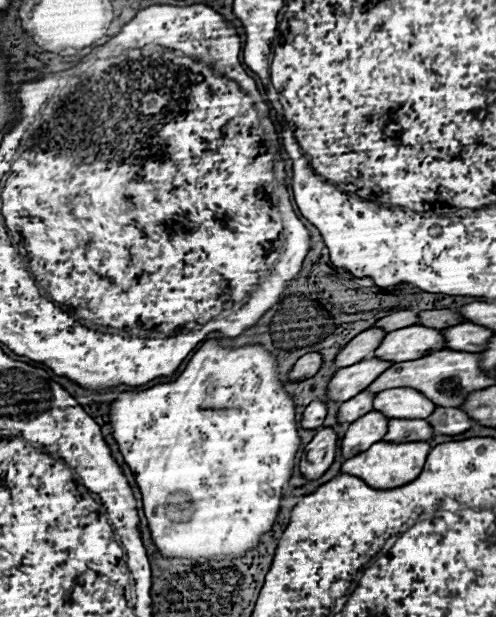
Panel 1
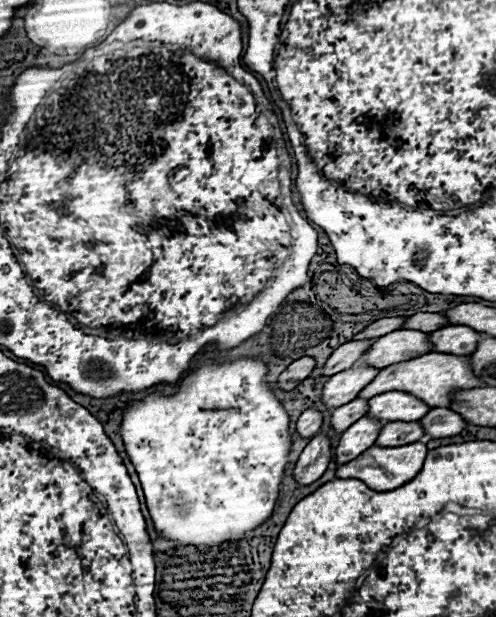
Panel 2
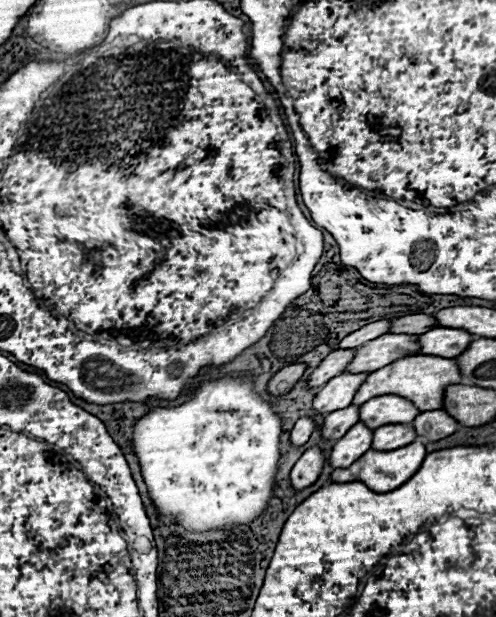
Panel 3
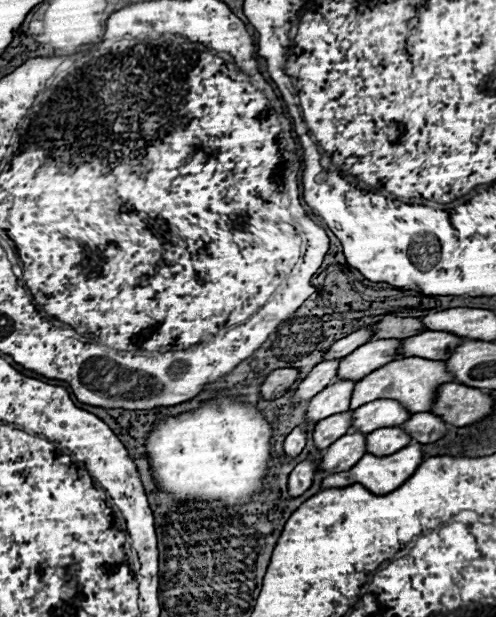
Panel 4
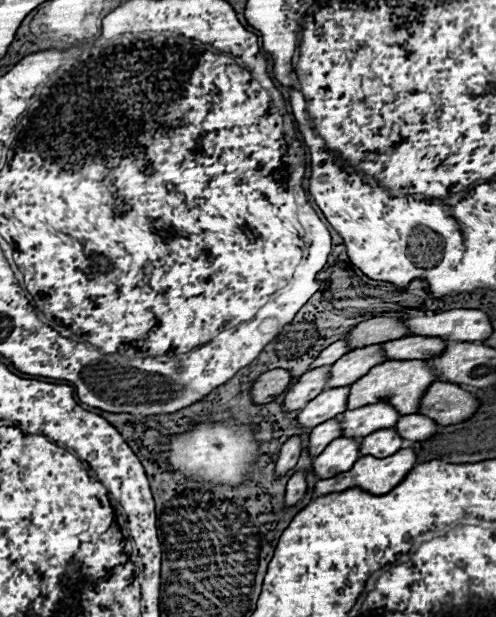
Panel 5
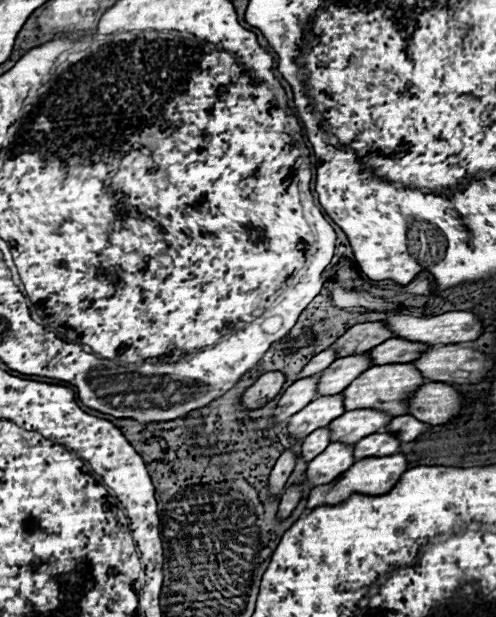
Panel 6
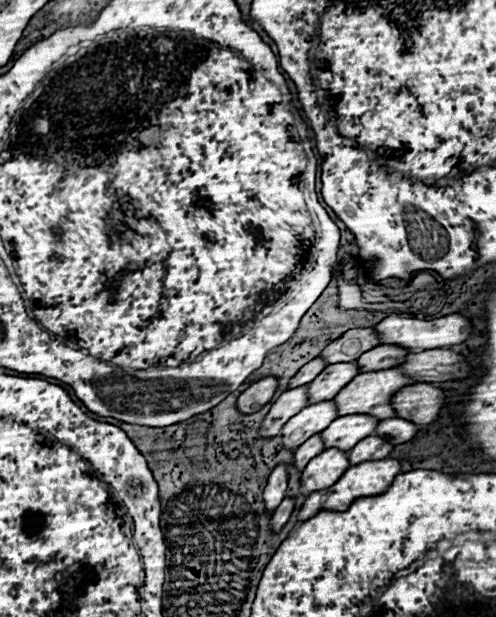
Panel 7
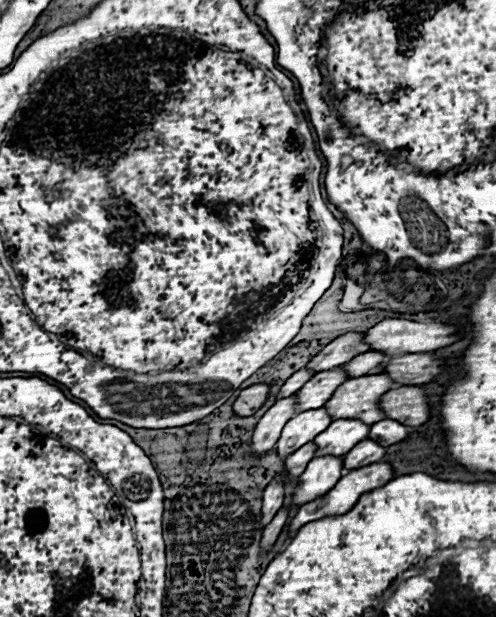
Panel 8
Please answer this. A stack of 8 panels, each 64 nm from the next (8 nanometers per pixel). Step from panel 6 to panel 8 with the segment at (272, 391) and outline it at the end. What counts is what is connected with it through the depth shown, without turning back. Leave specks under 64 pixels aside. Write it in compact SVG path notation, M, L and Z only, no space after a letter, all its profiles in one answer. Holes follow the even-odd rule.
M256 384L250 388L244 388L240 396L234 402L234 414L236 416L252 416L266 400L268 396L268 386L266 384Z

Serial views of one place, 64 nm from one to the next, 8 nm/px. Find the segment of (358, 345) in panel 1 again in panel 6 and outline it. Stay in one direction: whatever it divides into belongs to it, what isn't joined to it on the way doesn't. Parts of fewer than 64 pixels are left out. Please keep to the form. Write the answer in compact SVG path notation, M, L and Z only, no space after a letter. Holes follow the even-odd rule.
M320 376L298 380L282 394L282 398L278 400L278 406L274 410L274 424L288 420L294 412L300 412L300 408L304 408L306 404L310 404L316 398L318 378Z

